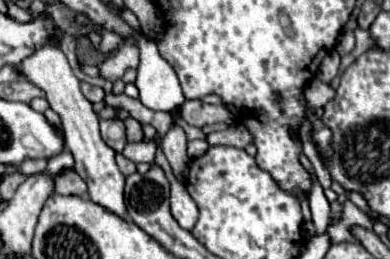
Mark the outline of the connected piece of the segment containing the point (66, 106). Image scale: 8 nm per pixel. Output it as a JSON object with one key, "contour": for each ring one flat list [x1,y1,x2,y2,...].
{"contour":[[46,45,46,47,38,49,34,55,26,57,18,65,18,71,28,81,32,81,34,85,38,85,40,89,46,91,46,99,48,99,50,107,58,113,58,117,62,121,64,135,66,135,66,147,74,155,74,161,76,161,74,163,74,171,86,181,90,199,94,203,110,209,112,213,124,217,126,215,126,205,124,205,124,175,120,173,120,169,118,169,118,165,114,161,114,151,100,137,98,115,96,115,92,103,82,95,80,81,74,75,72,67,68,65,66,55,58,47]]}

